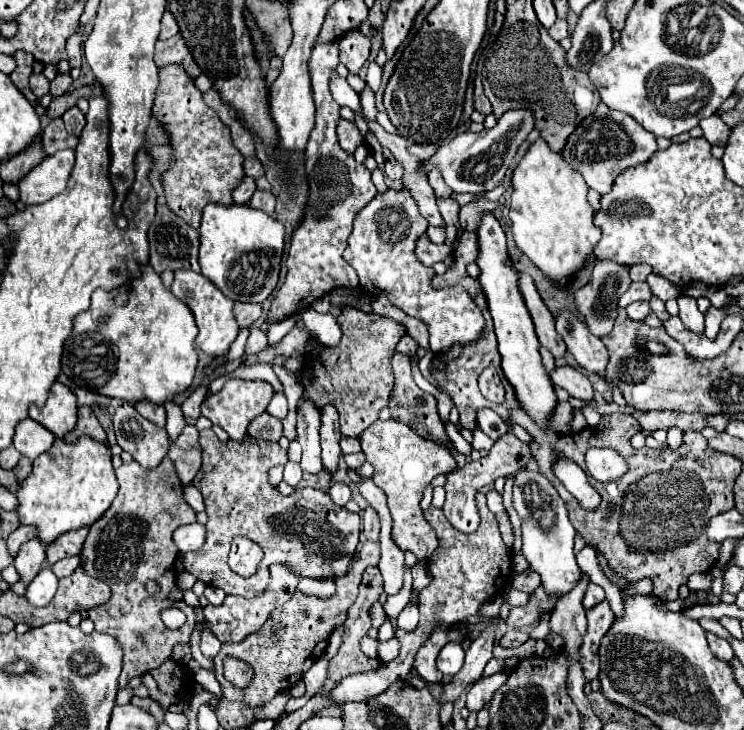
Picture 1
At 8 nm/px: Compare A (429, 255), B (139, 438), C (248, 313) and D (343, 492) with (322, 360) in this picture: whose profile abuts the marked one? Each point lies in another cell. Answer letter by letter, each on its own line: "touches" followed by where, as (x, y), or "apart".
A: apart
B: apart
C: apart
D: apart

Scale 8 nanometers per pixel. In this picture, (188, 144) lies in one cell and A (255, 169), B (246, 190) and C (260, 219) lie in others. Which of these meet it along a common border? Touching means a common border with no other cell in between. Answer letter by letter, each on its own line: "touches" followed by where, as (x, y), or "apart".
A: touches (242, 167)
B: touches (234, 187)
C: touches (210, 203)

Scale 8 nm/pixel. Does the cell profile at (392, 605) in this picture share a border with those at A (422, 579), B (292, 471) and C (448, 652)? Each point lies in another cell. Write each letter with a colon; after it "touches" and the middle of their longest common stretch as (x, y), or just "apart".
A: touches (412, 580)
B: apart
C: apart

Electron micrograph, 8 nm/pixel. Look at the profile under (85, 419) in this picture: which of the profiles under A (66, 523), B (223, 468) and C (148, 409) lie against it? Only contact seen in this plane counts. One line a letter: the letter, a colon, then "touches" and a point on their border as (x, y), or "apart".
A: touches (87, 436)
B: apart
C: apart

